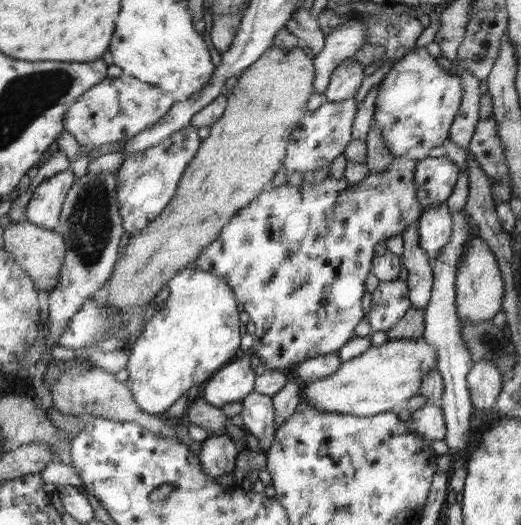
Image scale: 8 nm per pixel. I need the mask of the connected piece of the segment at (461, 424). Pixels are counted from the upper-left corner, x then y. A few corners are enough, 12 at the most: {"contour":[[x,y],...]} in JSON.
{"contour":[[464,207],[432,267],[425,342],[437,348],[451,458],[465,460],[472,353],[455,306],[460,258],[477,231]]}

